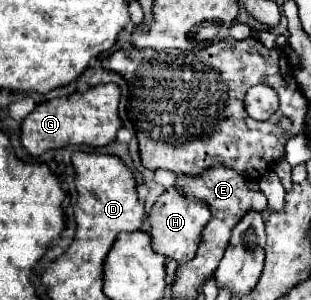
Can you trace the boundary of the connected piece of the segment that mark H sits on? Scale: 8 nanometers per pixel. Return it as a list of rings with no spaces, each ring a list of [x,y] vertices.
[[[174,187],[168,189],[166,193],[160,195],[160,199],[154,203],[148,215],[150,223],[150,237],[152,237],[152,247],[156,253],[174,259],[178,265],[194,259],[196,249],[200,245],[200,235],[204,229],[204,223],[208,223],[210,211],[206,203],[200,201],[188,201],[184,195],[180,195]]]

